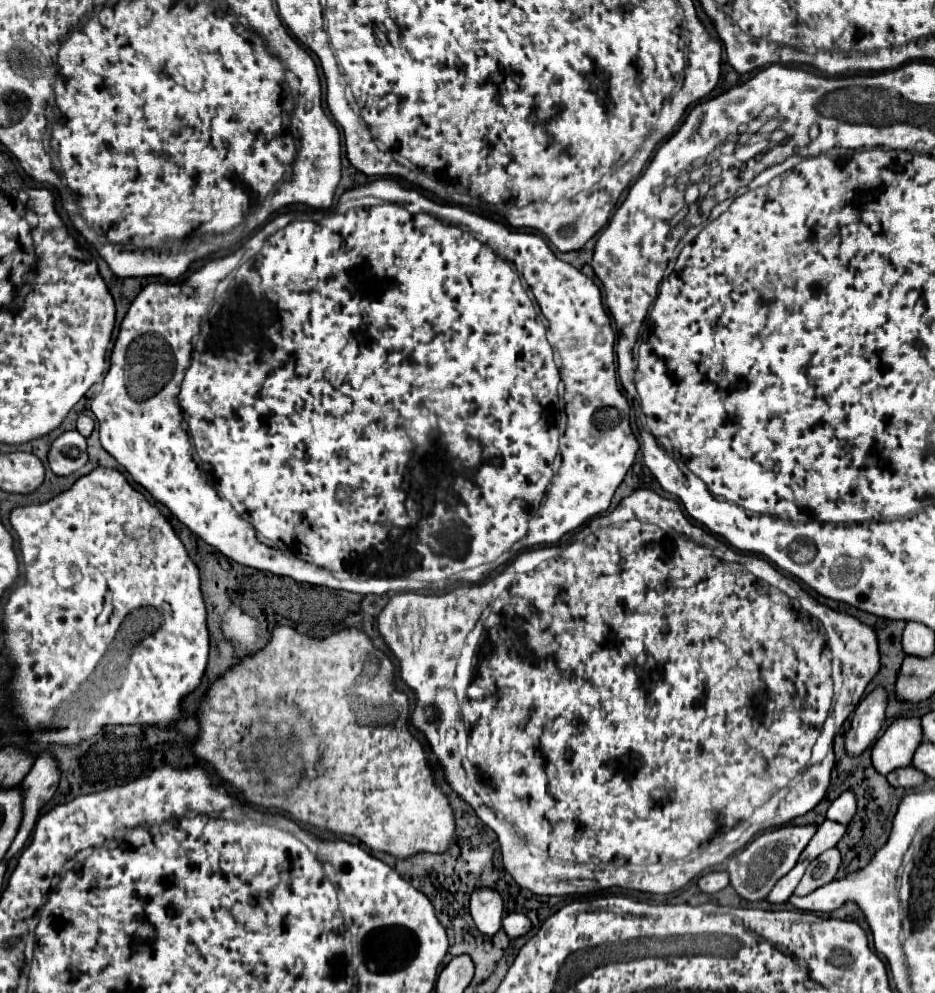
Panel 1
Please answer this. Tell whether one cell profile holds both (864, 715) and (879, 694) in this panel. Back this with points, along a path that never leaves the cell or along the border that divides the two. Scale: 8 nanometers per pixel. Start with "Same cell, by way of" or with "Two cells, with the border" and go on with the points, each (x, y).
Same cell, by way of (867, 717)

